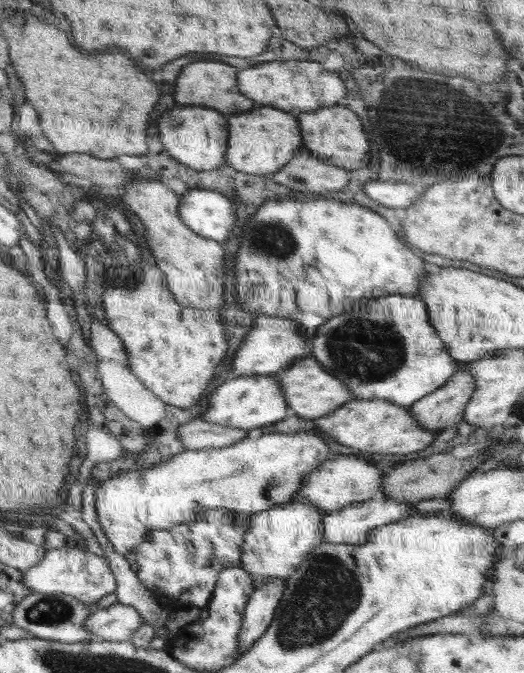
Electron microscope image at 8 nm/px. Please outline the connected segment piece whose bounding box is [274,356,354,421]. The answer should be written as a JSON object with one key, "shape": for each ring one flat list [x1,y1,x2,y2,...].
{"shape":[[312,356,298,359,287,369,274,374,285,394,288,408,296,412,297,419,307,421,324,416,350,400,354,400,348,387,340,378,326,372,322,365]]}

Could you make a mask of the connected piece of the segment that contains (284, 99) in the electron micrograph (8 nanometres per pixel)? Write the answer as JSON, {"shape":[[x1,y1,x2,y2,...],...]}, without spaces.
{"shape":[[306,60,266,62,260,66,242,70,238,74,238,88,246,98,258,100,264,106,274,106,274,108,286,110,286,113,296,114,296,110,300,113,334,106,340,98,344,98,346,86,340,78,339,74,334,74,334,71,326,69,318,62]]}

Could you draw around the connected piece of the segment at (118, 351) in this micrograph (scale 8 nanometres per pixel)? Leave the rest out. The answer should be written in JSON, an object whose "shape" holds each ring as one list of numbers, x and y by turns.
{"shape":[[94,320,91,324,88,346,98,360,110,360,127,366,127,354,122,339,98,320]]}

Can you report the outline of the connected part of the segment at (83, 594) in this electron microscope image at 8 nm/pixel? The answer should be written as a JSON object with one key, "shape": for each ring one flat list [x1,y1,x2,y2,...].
{"shape":[[73,542,62,548,46,551,38,564,32,565,23,573,26,584,33,593,66,595,85,606,95,606,98,600,114,593,117,588,116,578,110,570,107,559,78,548]]}

